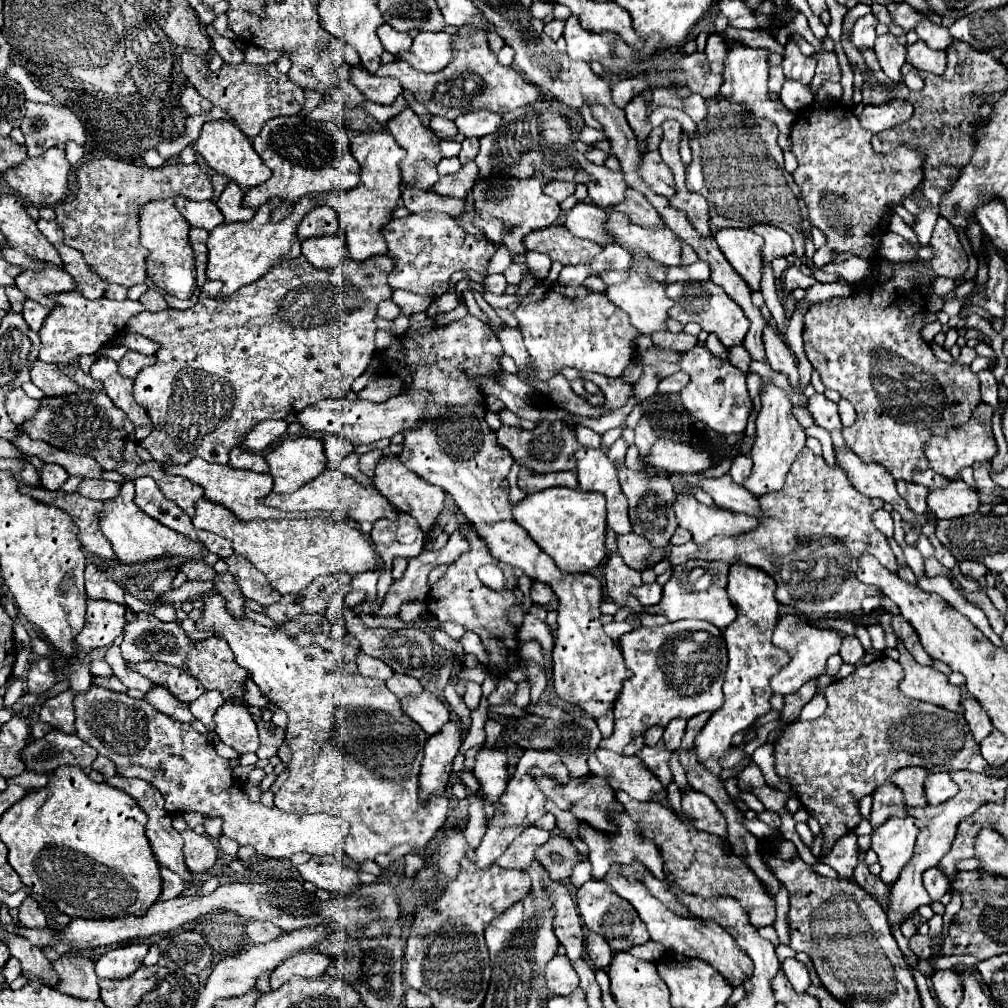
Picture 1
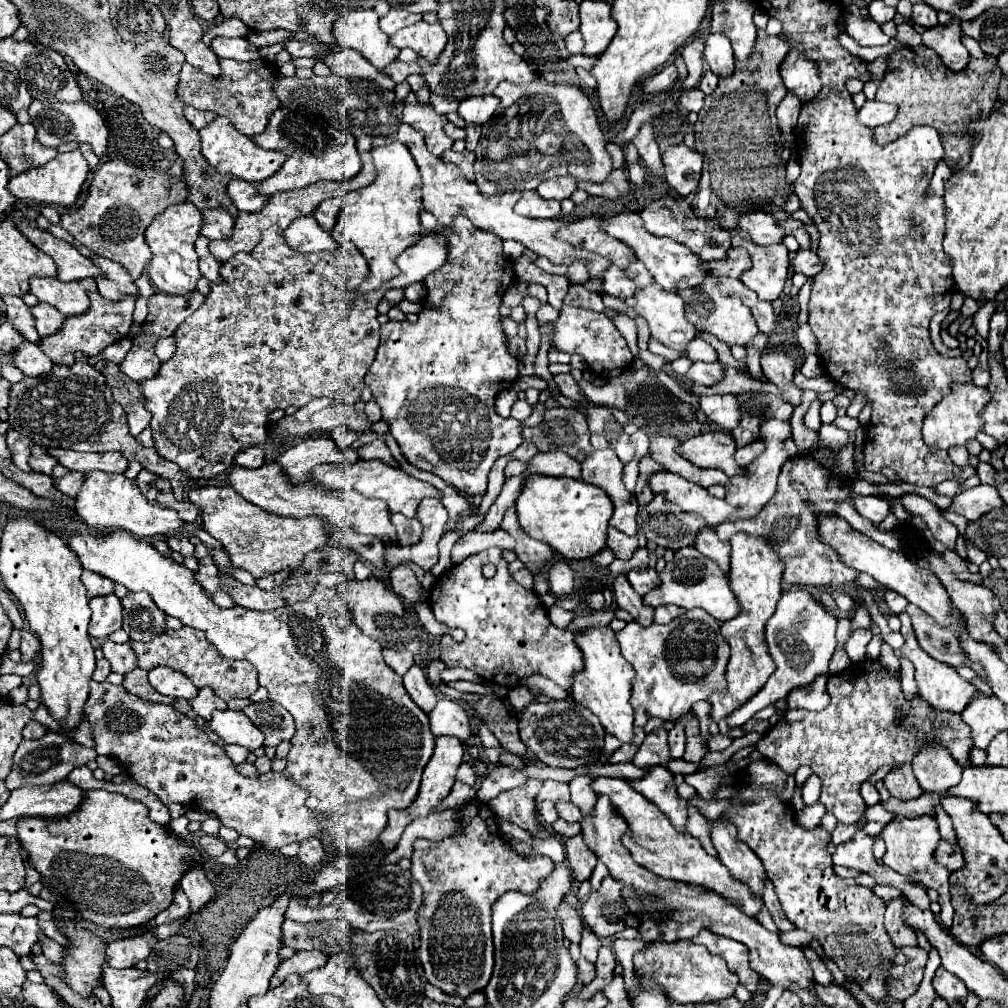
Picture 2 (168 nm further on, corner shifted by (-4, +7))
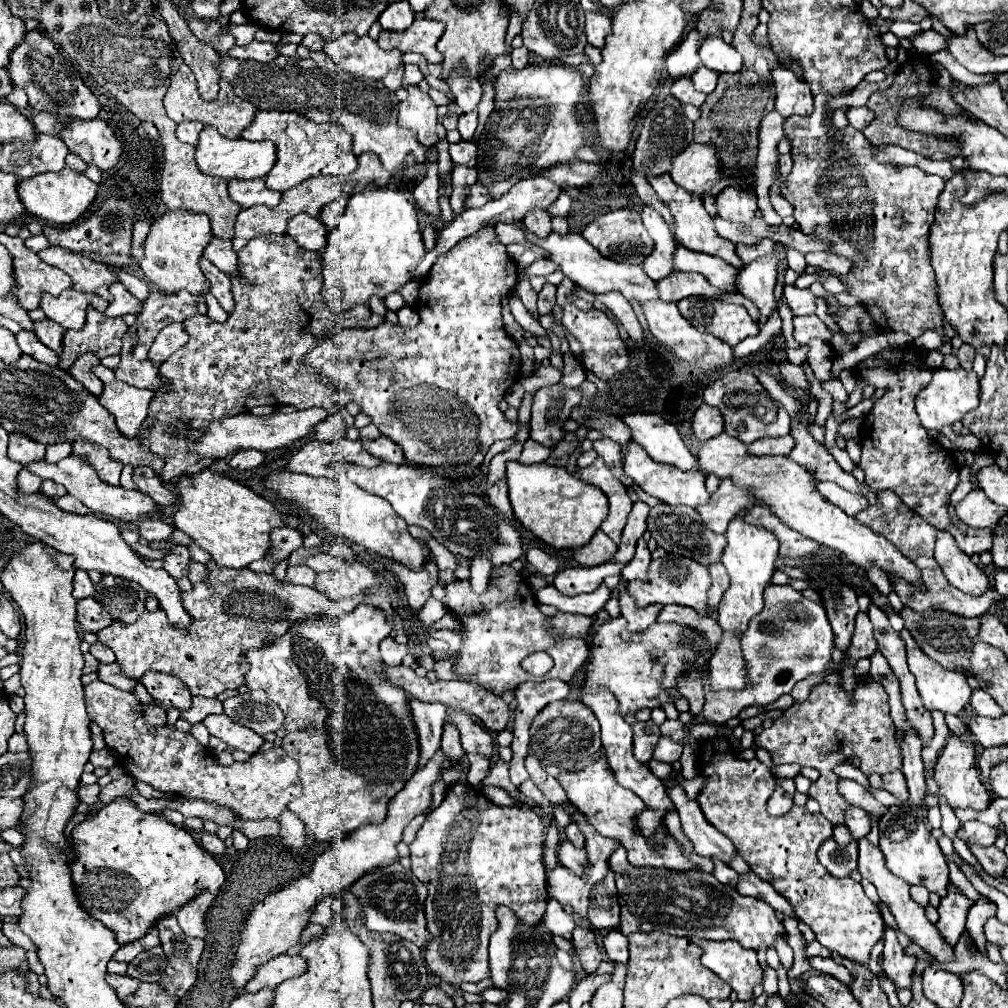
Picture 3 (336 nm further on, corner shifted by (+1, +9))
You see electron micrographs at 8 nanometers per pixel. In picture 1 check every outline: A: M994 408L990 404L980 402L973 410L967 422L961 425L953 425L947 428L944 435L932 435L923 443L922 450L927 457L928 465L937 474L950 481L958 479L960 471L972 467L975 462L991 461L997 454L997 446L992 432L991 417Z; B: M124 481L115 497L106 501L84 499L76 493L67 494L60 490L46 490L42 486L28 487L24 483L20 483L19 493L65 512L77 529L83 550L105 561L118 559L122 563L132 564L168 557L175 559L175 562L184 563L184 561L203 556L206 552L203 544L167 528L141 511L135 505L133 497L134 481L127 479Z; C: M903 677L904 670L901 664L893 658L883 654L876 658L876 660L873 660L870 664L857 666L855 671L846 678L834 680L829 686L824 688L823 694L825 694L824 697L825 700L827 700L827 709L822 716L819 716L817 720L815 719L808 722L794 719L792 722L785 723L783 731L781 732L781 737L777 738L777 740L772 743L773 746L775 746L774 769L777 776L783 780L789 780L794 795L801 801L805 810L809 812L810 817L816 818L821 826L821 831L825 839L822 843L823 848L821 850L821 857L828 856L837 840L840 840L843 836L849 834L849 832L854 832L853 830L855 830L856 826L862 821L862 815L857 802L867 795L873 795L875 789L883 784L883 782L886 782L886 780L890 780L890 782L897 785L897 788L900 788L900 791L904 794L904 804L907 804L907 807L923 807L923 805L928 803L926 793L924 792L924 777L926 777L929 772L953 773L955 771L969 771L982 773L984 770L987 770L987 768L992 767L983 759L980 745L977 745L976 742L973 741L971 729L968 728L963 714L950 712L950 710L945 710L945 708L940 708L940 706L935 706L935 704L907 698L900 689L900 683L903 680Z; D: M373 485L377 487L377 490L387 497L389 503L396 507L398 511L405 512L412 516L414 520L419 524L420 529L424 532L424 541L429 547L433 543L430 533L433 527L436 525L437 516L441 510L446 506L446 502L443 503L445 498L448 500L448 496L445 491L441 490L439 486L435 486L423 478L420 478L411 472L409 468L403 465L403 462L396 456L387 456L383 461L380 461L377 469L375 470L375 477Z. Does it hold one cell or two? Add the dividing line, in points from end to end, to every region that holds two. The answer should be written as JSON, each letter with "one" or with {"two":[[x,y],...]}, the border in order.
{"A":"one","B":{"two":[[104,501],[97,512],[98,527],[110,544],[116,559]]},"C":{"two":[[928,772],[920,766],[899,767],[890,776],[890,779]]},"D":"one"}

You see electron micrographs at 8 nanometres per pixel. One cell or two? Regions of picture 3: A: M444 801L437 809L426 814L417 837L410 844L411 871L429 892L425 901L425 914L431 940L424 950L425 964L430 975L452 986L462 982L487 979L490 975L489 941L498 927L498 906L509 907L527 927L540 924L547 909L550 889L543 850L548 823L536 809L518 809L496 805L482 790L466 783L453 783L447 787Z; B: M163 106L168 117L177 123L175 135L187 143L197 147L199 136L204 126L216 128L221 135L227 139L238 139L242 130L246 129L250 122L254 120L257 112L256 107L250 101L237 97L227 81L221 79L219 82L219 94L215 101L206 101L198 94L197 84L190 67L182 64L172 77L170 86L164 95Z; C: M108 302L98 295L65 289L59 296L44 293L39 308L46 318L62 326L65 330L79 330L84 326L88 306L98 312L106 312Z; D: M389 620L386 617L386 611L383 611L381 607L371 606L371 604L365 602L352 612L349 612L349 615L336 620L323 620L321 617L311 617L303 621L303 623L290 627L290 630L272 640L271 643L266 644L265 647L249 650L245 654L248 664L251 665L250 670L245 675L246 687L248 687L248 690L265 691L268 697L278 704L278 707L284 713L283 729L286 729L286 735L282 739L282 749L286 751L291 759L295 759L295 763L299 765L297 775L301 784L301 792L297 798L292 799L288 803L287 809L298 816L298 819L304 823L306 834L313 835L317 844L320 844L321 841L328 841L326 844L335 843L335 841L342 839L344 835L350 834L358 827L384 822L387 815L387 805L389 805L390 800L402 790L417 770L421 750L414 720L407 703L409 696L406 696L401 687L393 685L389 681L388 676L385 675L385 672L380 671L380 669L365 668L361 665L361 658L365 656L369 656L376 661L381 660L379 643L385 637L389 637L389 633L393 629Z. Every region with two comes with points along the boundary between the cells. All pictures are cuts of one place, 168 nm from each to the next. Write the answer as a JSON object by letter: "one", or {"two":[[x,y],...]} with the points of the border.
{"A":"one","B":{"two":[[177,124],[185,120],[198,120],[205,125]]},"C":"one","D":"one"}

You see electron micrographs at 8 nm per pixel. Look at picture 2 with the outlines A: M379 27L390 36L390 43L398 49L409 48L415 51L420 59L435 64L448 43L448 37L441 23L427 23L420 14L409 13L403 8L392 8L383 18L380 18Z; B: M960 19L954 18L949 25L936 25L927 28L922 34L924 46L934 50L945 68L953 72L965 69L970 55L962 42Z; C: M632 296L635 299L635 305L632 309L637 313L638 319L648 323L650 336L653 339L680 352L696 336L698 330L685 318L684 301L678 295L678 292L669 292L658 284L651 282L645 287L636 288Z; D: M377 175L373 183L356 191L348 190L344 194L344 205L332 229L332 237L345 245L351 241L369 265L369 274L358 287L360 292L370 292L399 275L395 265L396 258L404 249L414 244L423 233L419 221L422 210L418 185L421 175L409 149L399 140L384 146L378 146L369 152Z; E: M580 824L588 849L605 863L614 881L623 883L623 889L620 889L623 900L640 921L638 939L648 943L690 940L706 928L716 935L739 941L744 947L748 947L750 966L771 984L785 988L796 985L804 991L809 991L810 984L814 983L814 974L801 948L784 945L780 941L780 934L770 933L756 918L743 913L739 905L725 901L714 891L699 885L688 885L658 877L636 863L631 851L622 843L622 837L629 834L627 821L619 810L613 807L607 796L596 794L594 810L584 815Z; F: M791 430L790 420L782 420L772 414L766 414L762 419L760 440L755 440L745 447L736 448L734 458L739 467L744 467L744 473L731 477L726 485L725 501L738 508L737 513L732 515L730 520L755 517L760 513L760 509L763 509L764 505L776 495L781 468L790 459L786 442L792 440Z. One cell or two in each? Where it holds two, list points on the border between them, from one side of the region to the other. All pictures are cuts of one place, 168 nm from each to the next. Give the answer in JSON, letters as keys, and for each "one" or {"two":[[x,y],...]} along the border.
{"A":{"two":[[421,20],[419,19],[399,29],[390,36]]},"B":"one","C":"one","D":"one","E":"one","F":{"two":[[760,439],[763,449],[744,468]]}}

